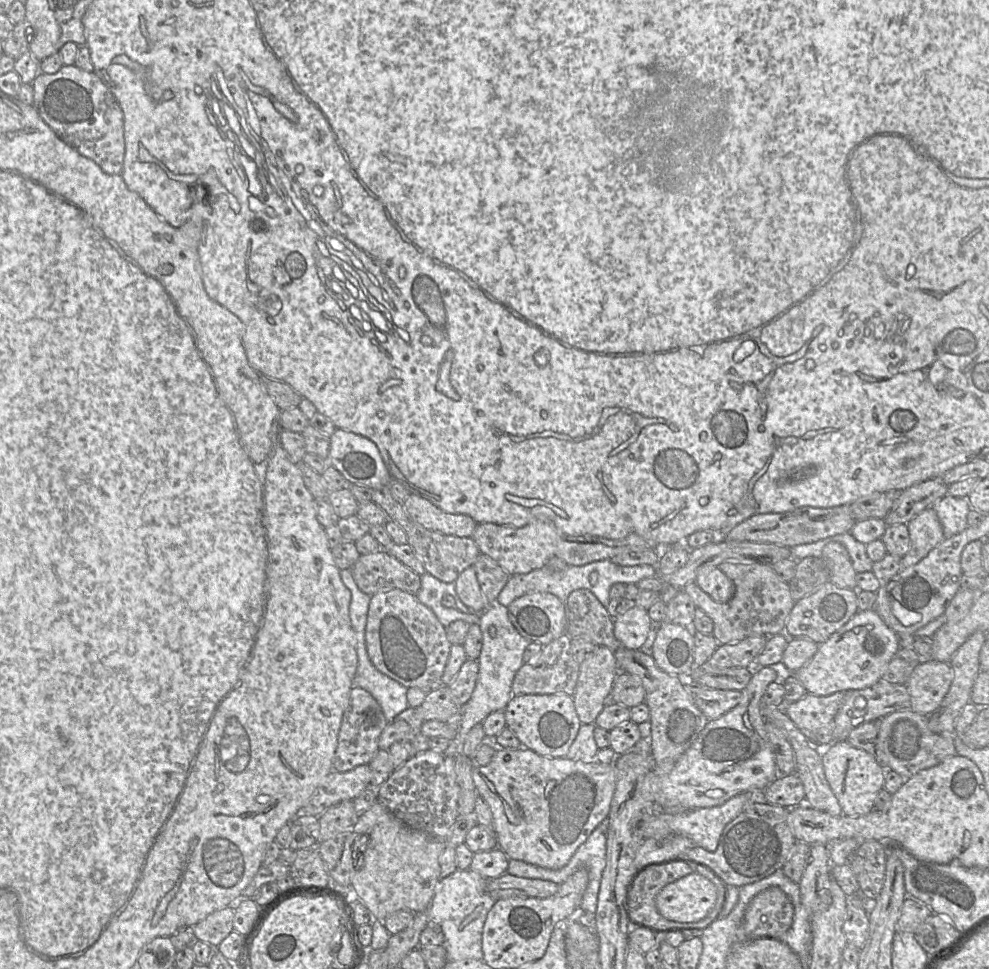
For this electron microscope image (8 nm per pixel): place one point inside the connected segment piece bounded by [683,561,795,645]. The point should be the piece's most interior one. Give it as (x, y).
(761, 604)

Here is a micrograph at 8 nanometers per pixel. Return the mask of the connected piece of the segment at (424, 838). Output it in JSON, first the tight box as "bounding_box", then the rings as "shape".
{"bounding_box":[349,801,446,921],"shape":[[[378,801],[359,817],[352,830],[366,835],[368,843],[361,857],[361,866],[356,868],[354,864],[349,888],[351,896],[360,900],[378,921],[384,921],[399,910],[414,914],[427,912],[439,881],[439,856],[446,842],[409,828]]]}

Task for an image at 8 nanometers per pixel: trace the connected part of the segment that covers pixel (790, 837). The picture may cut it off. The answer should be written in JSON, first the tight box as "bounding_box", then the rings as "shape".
{"bounding_box":[676,793,797,888],"shape":[[[762,793],[753,794],[753,802],[725,826],[715,851],[694,846],[676,860],[693,861],[707,866],[727,886],[738,888],[760,881],[782,869],[797,842],[788,824],[790,808],[767,803]]]}

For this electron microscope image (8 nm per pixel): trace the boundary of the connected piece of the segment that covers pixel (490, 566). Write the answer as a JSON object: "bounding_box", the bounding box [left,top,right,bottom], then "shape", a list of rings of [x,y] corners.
{"bounding_box":[472,553,510,605],"shape":[[[482,553],[472,566],[482,594],[489,605],[494,604],[510,575],[496,561]]]}

